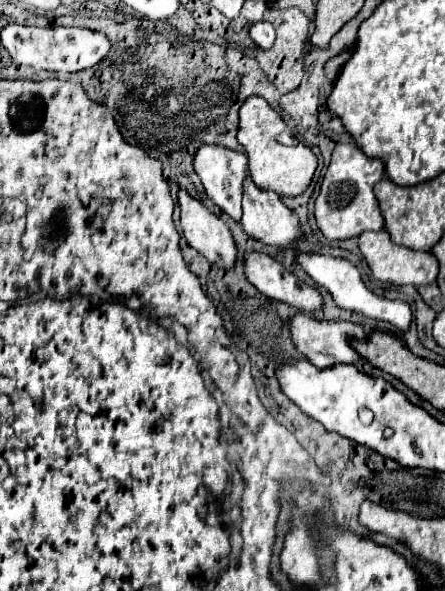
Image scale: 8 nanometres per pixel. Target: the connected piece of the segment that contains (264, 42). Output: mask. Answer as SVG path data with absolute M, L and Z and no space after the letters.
M259 21L259 23L253 23L251 29L249 29L249 35L253 39L253 43L261 49L269 49L275 41L275 29L269 21Z

